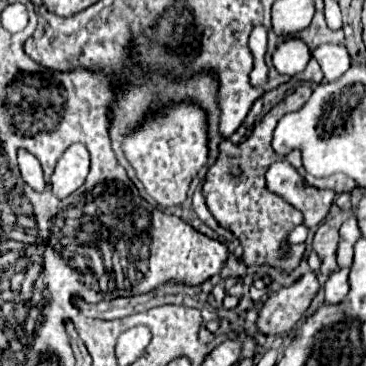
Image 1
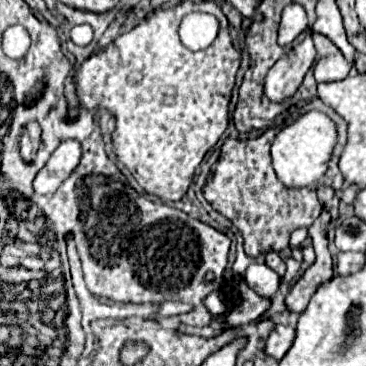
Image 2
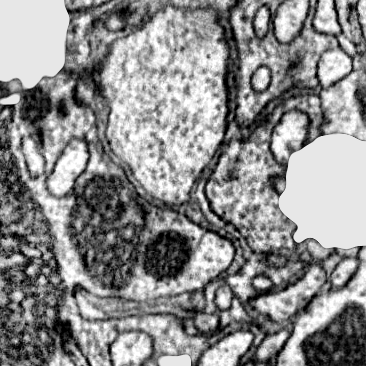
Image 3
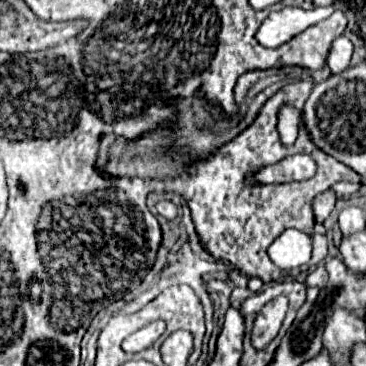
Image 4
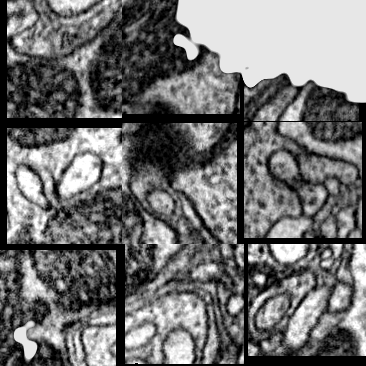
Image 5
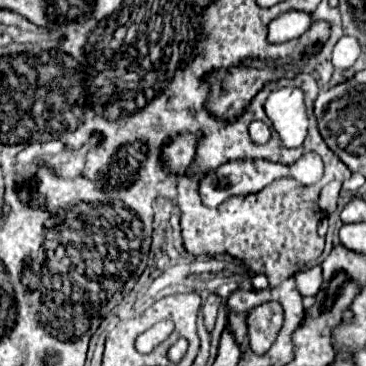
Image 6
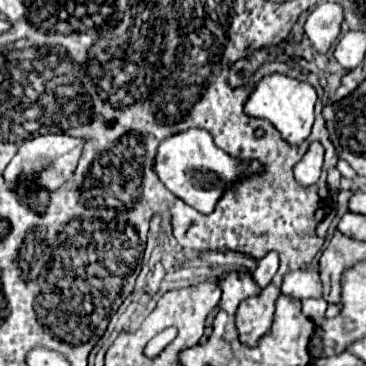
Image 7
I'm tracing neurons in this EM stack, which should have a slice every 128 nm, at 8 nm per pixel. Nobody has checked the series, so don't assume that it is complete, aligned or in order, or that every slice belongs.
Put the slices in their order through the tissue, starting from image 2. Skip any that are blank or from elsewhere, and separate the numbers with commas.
2, 3, 1, 5, 4, 6, 7

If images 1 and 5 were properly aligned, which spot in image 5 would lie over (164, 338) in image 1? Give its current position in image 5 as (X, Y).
(167, 335)

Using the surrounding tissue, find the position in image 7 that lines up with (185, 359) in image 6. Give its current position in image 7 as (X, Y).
(185, 359)

